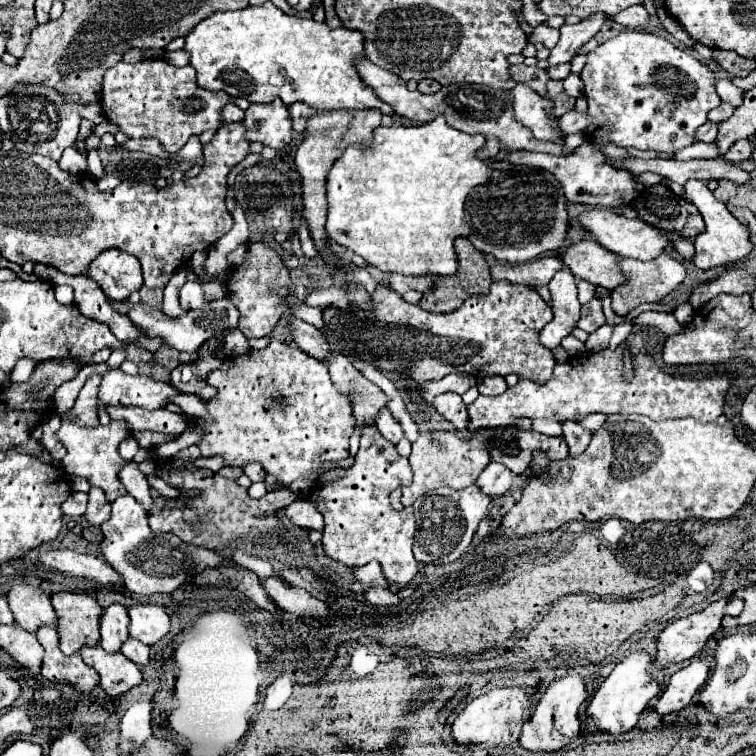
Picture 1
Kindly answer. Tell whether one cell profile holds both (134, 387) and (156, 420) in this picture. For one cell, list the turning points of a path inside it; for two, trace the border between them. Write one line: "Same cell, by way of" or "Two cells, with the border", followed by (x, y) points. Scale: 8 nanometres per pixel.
Two cells, with the border (106, 408), (109, 408), (110, 406), (133, 406), (148, 409), (151, 411), (166, 408)

